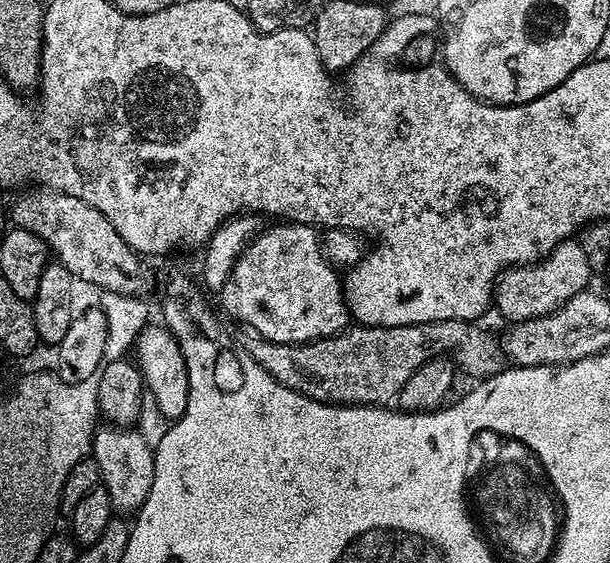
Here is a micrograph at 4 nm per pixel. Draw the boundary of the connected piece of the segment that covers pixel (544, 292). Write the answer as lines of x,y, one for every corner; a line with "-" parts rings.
569,239
536,263
523,264
504,271
495,286
494,303
509,324
523,323
558,311
574,295
587,290
591,284
590,278
592,272
581,242

